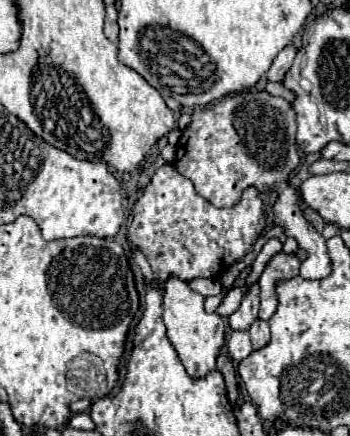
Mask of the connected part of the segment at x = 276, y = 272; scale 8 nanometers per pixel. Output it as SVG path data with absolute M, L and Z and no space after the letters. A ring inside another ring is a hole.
M277 253L271 257L267 263L265 271L259 277L259 287L261 287L261 319L269 319L275 309L277 309L277 283L285 279L293 279L299 275L299 261L295 255L285 255Z

